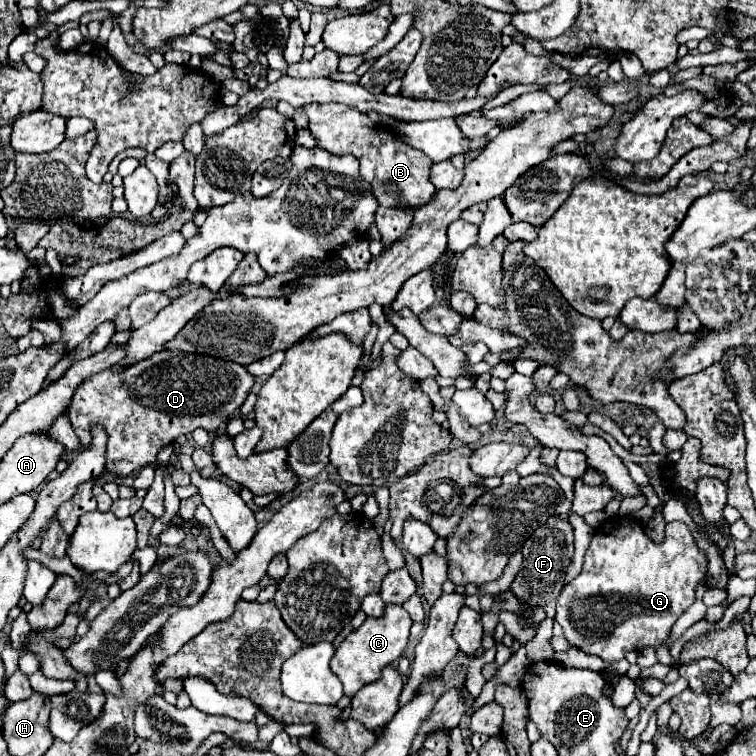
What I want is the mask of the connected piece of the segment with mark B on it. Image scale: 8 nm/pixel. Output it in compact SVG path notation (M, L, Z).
M311 103L301 109L309 117L309 129L319 147L331 153L353 153L359 159L361 177L369 181L373 197L381 207L419 209L433 201L437 193L429 181L429 167L433 161L429 161L429 157L421 151L415 151L415 147L391 135L387 127L377 127L365 113L341 103Z

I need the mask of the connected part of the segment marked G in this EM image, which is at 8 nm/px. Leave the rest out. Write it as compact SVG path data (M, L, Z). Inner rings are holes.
M617 515L597 527L585 553L583 571L563 587L557 599L555 621L563 627L571 647L613 663L629 651L657 647L679 615L693 605L695 585L705 577L705 571L707 561L685 523L667 523L667 537L657 545L637 521Z

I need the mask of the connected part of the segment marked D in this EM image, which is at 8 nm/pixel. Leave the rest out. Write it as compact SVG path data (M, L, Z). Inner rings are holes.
M161 351L121 373L103 369L85 379L71 399L69 419L81 445L89 445L91 423L105 425L109 435L107 469L125 477L135 475L145 465L153 465L159 449L179 435L189 435L197 427L209 433L217 431L223 421L237 413L253 383L255 377L243 365L209 355Z

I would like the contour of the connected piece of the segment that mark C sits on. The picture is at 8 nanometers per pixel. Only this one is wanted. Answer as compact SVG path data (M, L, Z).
M387 605L385 615L381 619L367 617L359 629L355 629L345 637L345 641L335 649L335 655L329 663L331 671L343 683L343 695L353 697L363 685L377 681L385 665L391 665L401 657L403 649L407 647L409 627L411 627L411 619L409 615L405 615L401 605Z

